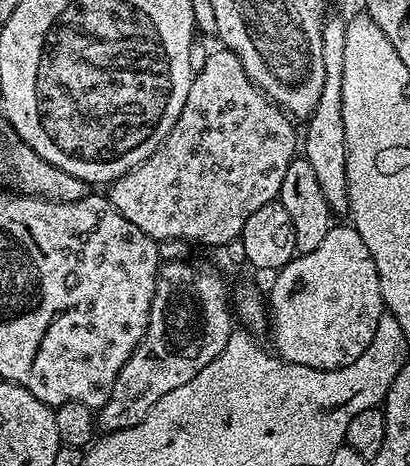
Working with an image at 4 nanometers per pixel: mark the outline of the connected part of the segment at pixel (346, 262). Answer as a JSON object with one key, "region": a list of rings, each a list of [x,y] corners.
{"region":[[[351,225],[330,227],[327,237],[323,237],[316,249],[294,254],[289,264],[276,272],[272,279],[269,295],[267,291],[267,311],[271,316],[276,354],[286,363],[307,365],[320,371],[334,371],[351,365],[351,361],[371,345],[371,337],[375,337],[375,329],[379,329],[379,317],[386,314],[375,261],[371,261],[367,244]]]}

